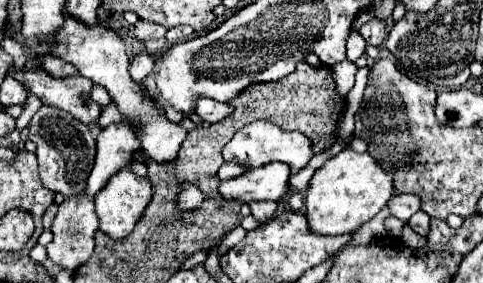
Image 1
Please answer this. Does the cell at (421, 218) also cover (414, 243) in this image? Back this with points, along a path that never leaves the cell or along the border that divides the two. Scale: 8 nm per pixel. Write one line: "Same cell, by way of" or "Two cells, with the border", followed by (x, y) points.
Two cells, with the border (406, 224), (410, 225), (410, 228), (412, 228), (412, 230), (414, 230), (416, 234), (428, 237)

